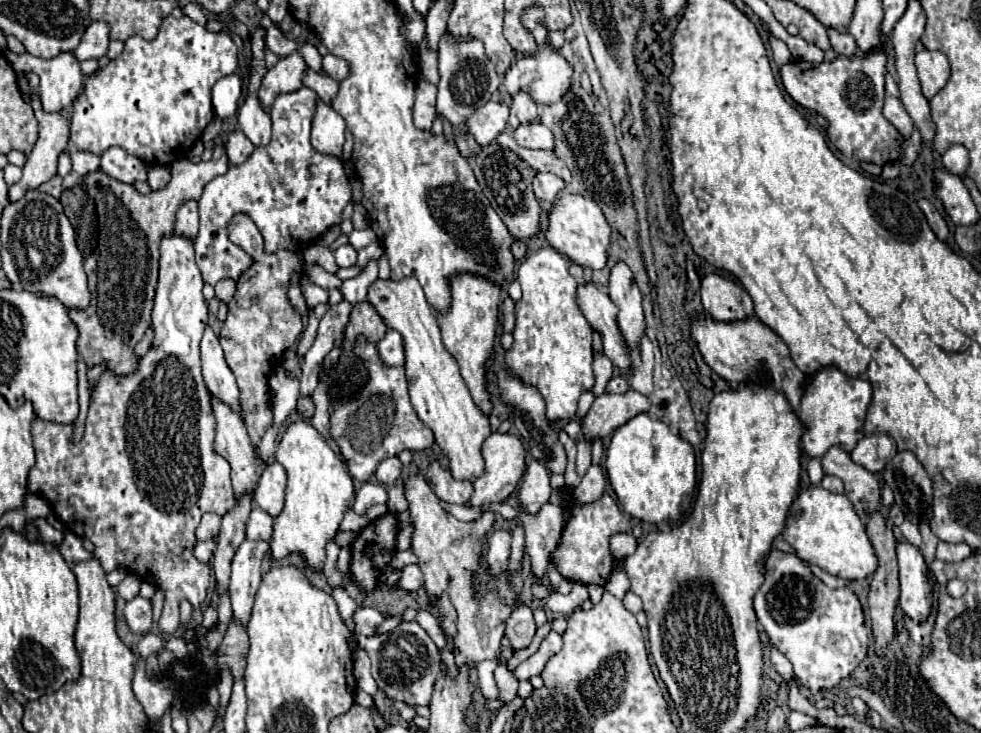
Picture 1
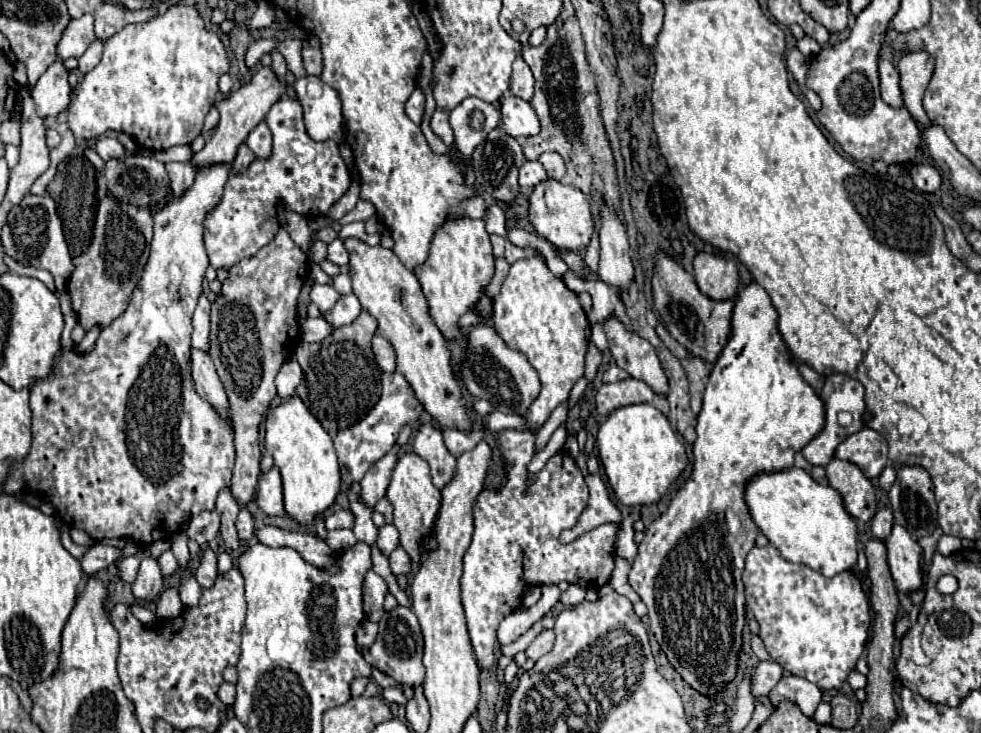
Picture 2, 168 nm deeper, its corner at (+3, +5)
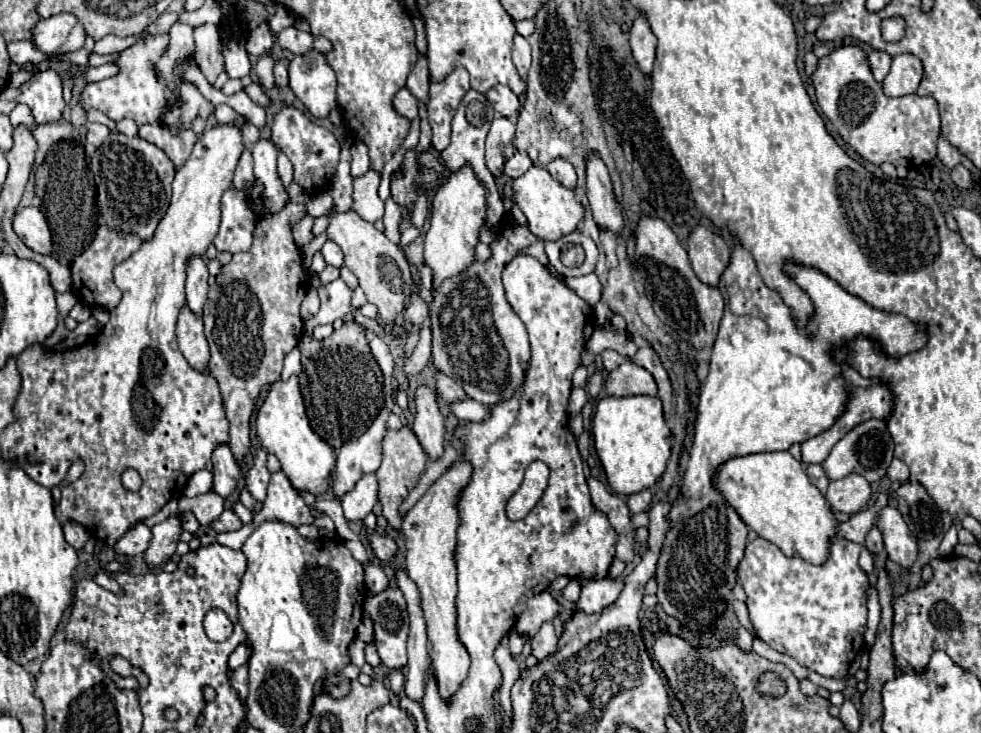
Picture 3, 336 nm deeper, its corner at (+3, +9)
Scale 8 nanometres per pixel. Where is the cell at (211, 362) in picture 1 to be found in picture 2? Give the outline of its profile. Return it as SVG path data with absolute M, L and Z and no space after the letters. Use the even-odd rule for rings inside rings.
M202 292L192 316L192 346L208 350L208 332L210 332L210 300Z

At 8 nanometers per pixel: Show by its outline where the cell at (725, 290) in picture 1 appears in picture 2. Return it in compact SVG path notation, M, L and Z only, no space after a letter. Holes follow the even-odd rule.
M698 252L694 258L696 284L702 294L714 300L730 300L738 292L738 266L722 254Z

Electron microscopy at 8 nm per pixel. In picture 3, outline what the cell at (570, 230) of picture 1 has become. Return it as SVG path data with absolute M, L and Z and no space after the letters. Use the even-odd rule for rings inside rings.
M532 166L524 176L514 180L512 188L514 188L516 204L528 218L530 232L542 240L560 240L562 236L574 232L578 224L584 220L584 206L576 200L574 190L554 180L546 168Z

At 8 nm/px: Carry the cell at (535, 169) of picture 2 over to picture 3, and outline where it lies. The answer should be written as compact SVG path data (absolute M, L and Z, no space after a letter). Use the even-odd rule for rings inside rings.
M516 152L506 164L504 164L504 174L510 178L520 178L528 168L532 166L532 160L520 152Z

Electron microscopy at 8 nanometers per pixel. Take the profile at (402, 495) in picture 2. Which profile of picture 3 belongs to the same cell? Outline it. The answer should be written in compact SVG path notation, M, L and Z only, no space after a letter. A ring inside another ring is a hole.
M404 426L402 430L394 432L394 430L388 430L388 434L384 436L382 440L382 464L380 468L376 470L376 476L378 476L378 484L380 484L380 492L378 492L378 498L384 506L384 518L388 520L388 524L396 530L396 532L402 532L402 514L400 514L400 504L408 498L410 490L418 484L420 476L424 474L426 470L426 462L428 462L428 456L426 452L422 450L420 442L416 440L414 432Z

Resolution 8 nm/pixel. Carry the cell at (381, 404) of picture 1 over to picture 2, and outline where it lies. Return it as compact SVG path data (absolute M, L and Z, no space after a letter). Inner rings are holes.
M390 372L382 376L382 396L380 402L366 414L366 418L362 418L356 426L338 432L338 436L334 438L334 448L338 454L338 462L340 468L346 468L346 472L342 474L342 480L350 486L354 482L360 482L362 476L384 456L390 452L390 448L394 446L400 428L404 424L414 426L418 422L420 416L420 404L414 396L412 386L406 382L406 378L400 372Z

